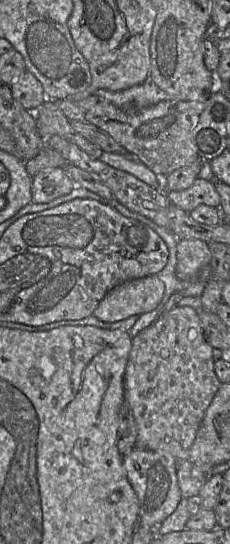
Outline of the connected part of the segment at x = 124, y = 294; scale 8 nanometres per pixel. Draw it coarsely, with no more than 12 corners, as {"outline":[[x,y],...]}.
{"outline":[[158,275],[110,290],[94,311],[114,323],[155,310],[165,285]]}

